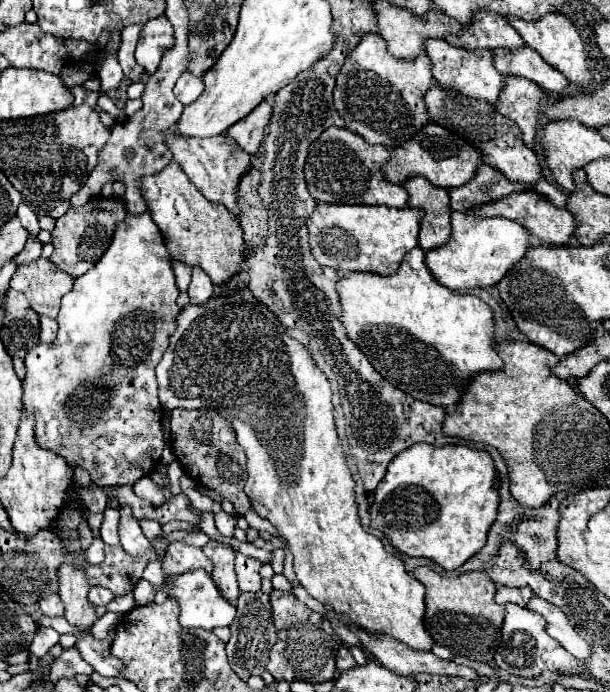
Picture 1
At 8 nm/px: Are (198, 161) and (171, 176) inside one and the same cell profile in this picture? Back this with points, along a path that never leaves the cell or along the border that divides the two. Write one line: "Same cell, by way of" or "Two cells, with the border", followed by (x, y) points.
Two cells, with the border (173, 162), (177, 163), (177, 166), (190, 178), (190, 181), (196, 185), (208, 201), (224, 205), (237, 218)

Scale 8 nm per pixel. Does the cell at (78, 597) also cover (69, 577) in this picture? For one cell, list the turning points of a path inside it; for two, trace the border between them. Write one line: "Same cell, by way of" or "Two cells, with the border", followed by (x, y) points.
Same cell, by way of (76, 591)

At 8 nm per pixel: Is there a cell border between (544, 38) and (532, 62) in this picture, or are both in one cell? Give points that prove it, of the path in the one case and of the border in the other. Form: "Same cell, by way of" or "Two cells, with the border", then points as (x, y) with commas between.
Two cells, with the border (525, 44), (534, 49), (536, 53), (539, 53), (540, 57), (543, 57), (548, 65), (560, 71), (569, 82)

